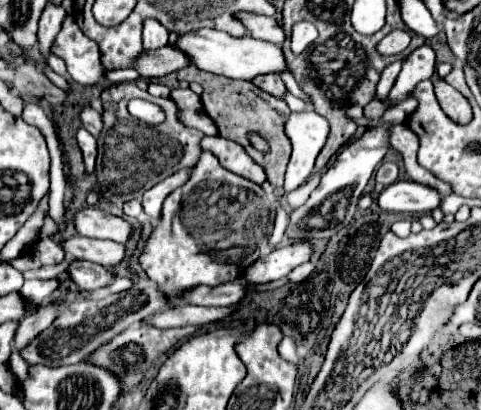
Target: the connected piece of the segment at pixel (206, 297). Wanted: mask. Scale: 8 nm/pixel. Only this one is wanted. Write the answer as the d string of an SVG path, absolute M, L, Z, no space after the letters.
M244 280L226 282L224 286L198 286L198 290L188 290L188 294L182 294L186 304L198 304L198 306L232 306L244 300L248 288Z

